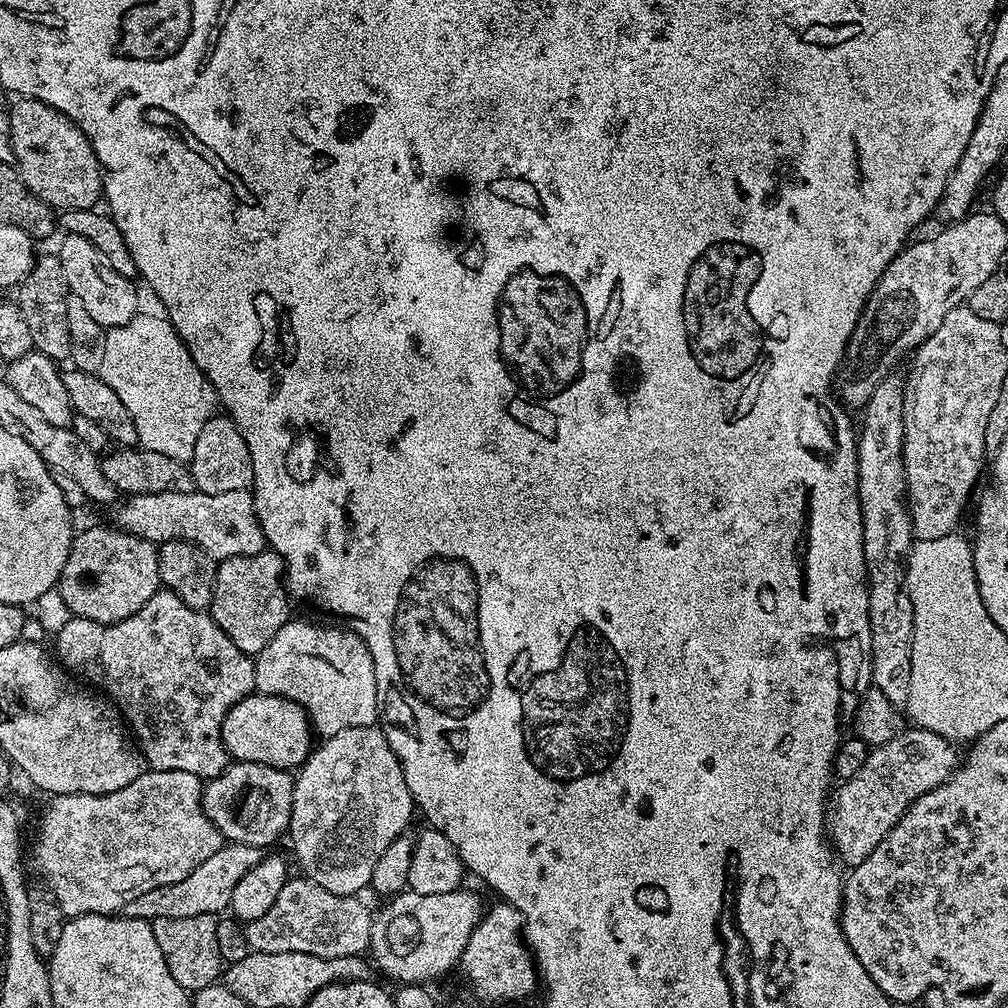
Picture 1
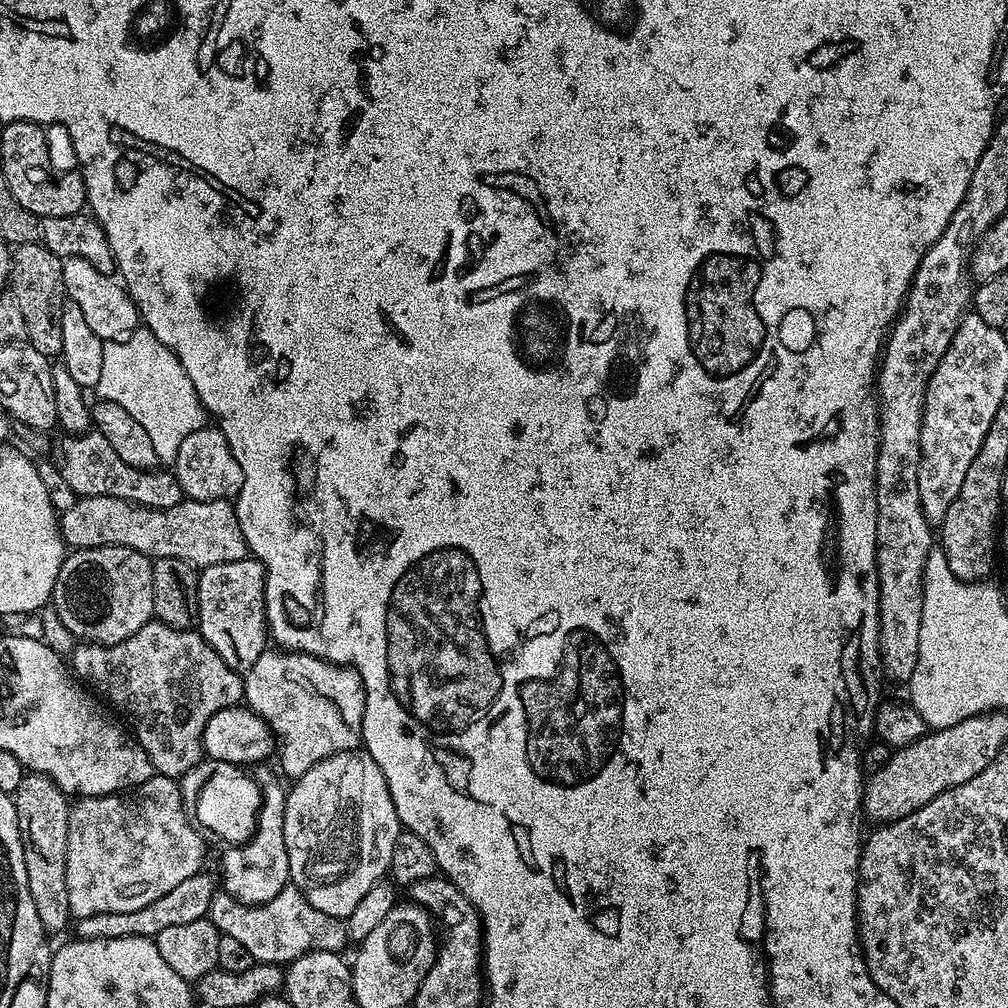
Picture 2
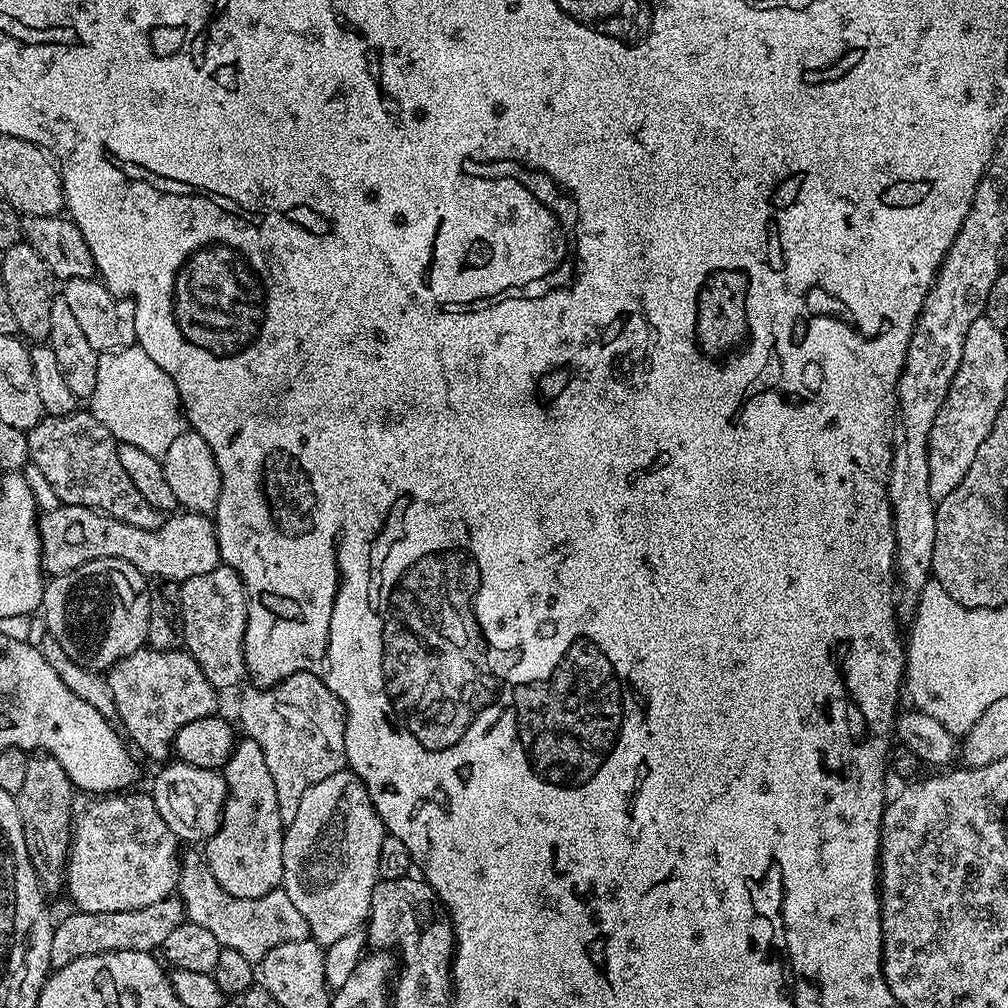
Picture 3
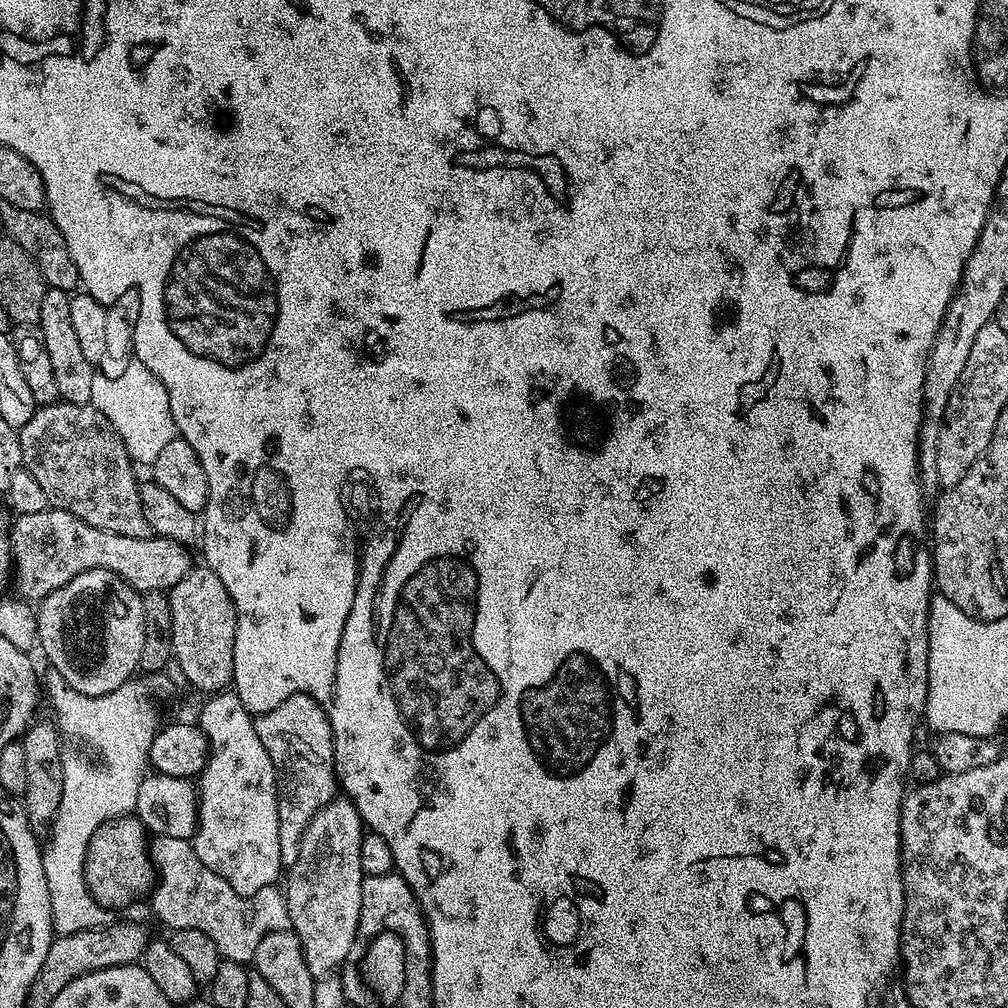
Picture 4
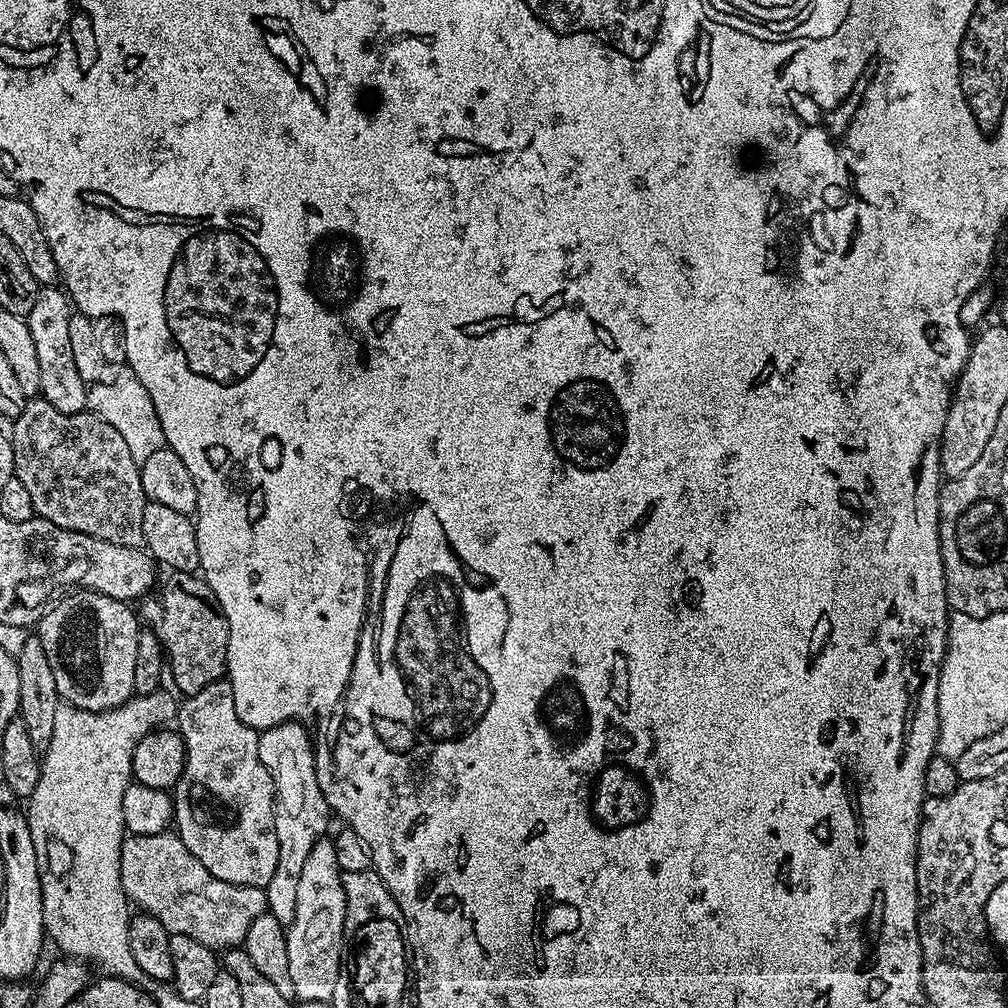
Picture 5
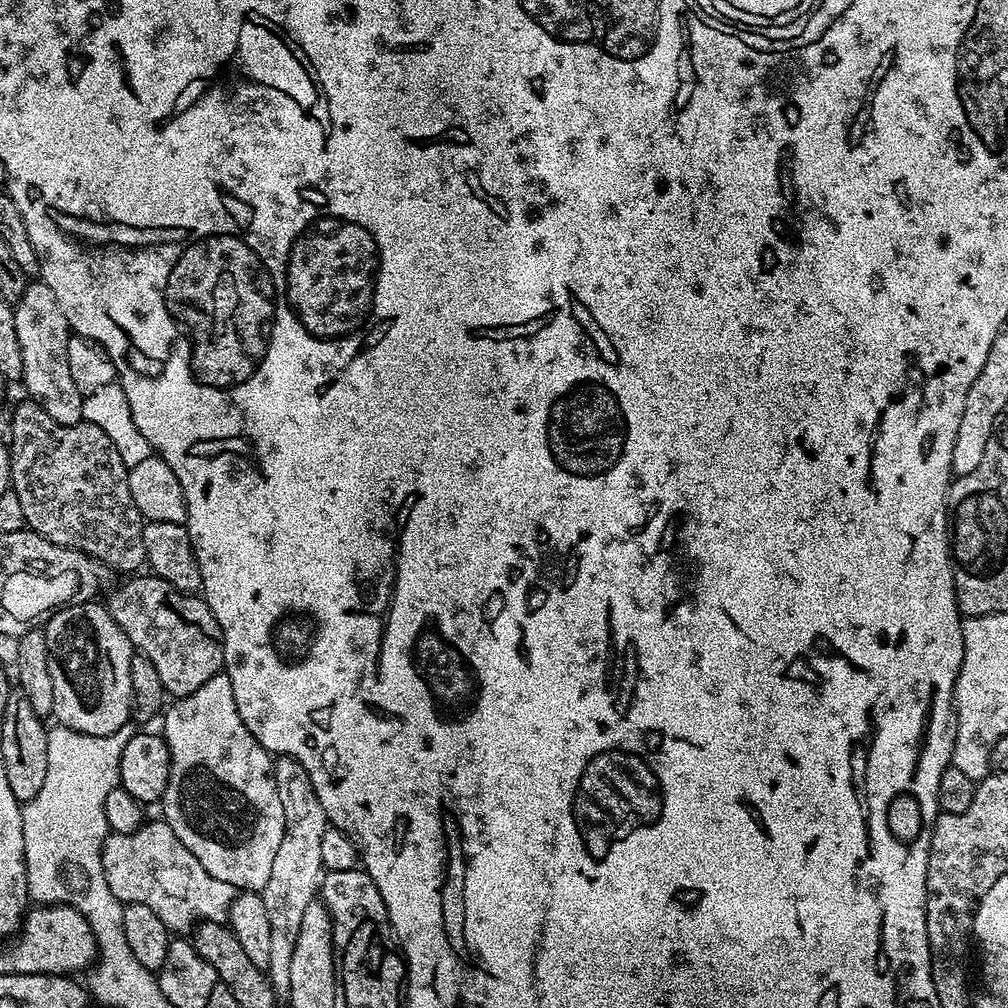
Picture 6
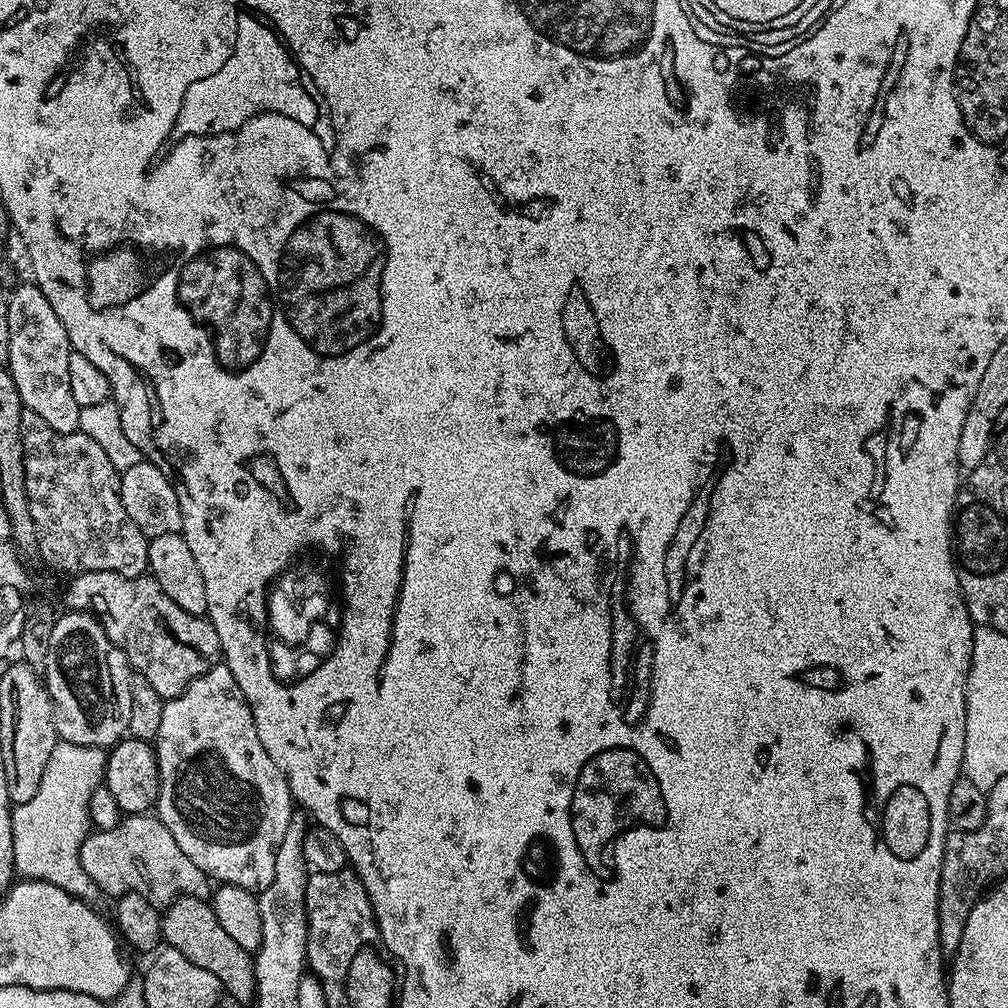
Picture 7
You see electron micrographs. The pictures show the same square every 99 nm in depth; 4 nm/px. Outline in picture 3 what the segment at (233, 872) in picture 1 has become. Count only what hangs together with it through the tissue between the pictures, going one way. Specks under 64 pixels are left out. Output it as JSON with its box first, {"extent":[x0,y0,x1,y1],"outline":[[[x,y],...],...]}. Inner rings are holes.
{"extent":[50,894,186,969],"outline":[[[176,894],[162,898],[162,902],[153,902],[150,906],[142,906],[142,910],[114,910],[113,912],[72,910],[72,913],[61,924],[59,921],[53,927],[50,938],[50,965],[53,969],[58,969],[66,966],[74,958],[86,958],[94,954],[121,952],[122,950],[155,953],[157,950],[163,949],[166,937],[174,930],[178,930],[178,926],[182,926],[184,923],[186,923],[184,904]]]}

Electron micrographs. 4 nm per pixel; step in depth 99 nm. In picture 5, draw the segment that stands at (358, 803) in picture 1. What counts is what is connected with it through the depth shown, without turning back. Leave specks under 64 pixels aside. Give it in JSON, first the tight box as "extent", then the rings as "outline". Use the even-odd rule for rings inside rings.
{"extent":[286,838,346,1005],"outline":[[[321,838],[314,846],[314,850],[310,850],[310,858],[306,858],[306,866],[302,866],[302,878],[298,878],[298,898],[294,909],[294,922],[287,925],[286,931],[288,941],[286,942],[286,954],[290,954],[290,962],[288,969],[290,970],[290,982],[294,982],[294,997],[297,1001],[301,1000],[305,1005],[310,1002],[318,1002],[323,1005],[325,1002],[331,1001],[333,996],[337,994],[335,986],[337,985],[340,959],[344,950],[344,927],[346,926],[346,894],[342,890],[342,873],[338,866],[338,854],[336,853],[335,843],[331,839]]]}

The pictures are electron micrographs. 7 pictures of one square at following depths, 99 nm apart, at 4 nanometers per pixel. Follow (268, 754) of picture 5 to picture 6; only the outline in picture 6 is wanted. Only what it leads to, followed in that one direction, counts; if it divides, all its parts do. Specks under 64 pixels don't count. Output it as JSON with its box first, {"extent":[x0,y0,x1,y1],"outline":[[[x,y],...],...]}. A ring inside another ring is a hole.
{"extent":[262,756,330,998],"outline":[[[276,756],[272,773],[278,786],[278,798],[282,801],[284,833],[278,854],[274,854],[270,879],[262,893],[266,914],[270,918],[270,962],[266,971],[273,991],[277,997],[284,998],[290,990],[290,962],[294,958],[294,946],[298,943],[298,930],[302,930],[306,906],[310,906],[312,899],[317,897],[325,873],[320,843],[322,834],[330,825],[322,810],[322,802],[318,802],[318,794],[314,794],[314,786],[310,786],[306,770],[302,770],[293,756]]]}

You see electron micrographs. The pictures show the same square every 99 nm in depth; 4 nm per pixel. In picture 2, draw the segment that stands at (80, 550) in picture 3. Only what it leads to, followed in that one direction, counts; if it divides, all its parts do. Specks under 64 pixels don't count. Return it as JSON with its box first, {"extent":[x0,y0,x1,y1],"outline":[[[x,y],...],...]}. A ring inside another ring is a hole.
{"extent":[59,496,249,569],"outline":[[[82,496],[77,498],[70,510],[59,513],[60,536],[69,549],[101,548],[102,546],[126,546],[138,550],[149,558],[178,558],[188,560],[197,569],[218,566],[222,562],[234,562],[249,555],[242,530],[238,526],[236,509],[228,500],[189,500],[180,501],[178,506],[169,508],[144,508],[140,504],[131,504],[122,498],[109,496]]]}

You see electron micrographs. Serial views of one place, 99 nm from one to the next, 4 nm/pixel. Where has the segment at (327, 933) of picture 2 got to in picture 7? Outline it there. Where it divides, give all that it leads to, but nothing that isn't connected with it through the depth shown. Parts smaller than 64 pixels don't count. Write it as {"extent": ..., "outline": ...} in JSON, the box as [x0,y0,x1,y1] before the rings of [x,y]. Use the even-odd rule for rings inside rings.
{"extent":[80,814,210,906],"outline":[[[128,814],[110,830],[93,831],[82,842],[80,861],[97,889],[109,892],[112,898],[137,892],[151,904],[167,906],[178,896],[204,898],[210,892],[209,877],[186,858],[182,846],[174,842],[174,834],[152,814]]]}

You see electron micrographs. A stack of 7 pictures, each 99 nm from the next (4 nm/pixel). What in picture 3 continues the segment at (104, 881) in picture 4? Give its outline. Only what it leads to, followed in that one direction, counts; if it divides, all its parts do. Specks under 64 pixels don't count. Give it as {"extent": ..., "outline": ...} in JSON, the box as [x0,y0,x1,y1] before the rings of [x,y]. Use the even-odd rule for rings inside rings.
{"extent":[66,791,182,912],"outline":[[[147,791],[127,794],[108,794],[96,798],[84,813],[74,820],[72,851],[68,853],[66,892],[72,895],[77,909],[82,912],[113,912],[114,910],[142,910],[153,902],[173,895],[180,883],[182,848],[176,835],[162,822],[158,806],[154,806]]]}

